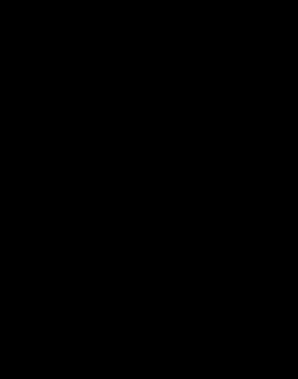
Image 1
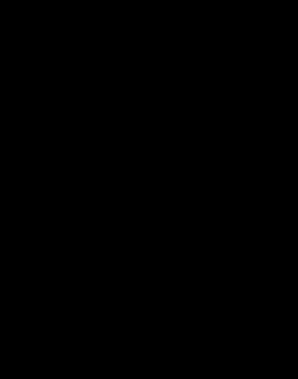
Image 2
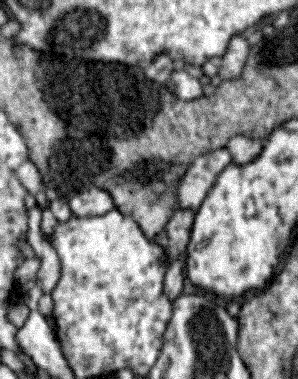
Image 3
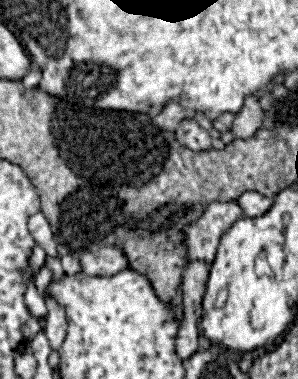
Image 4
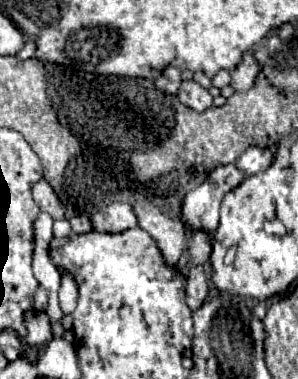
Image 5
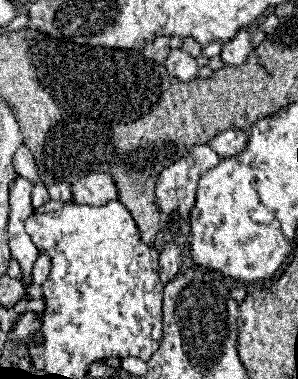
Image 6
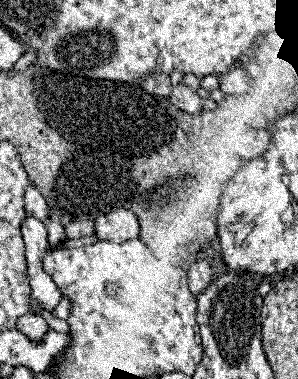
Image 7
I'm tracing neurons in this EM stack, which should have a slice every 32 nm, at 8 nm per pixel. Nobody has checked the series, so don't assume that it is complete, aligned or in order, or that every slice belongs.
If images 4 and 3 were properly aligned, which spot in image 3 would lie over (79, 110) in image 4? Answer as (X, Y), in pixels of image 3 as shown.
(67, 59)

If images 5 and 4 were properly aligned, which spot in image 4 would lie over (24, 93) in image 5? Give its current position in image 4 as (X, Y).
(30, 126)

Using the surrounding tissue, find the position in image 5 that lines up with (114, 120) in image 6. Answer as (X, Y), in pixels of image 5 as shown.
(135, 148)

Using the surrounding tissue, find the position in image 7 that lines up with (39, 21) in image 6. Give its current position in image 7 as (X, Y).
(42, 58)

